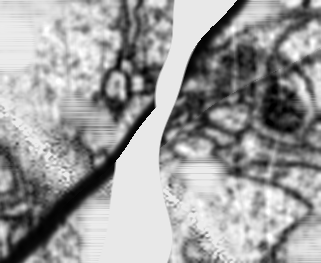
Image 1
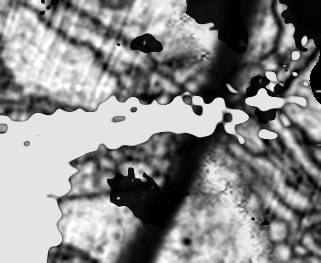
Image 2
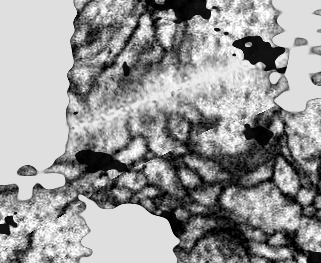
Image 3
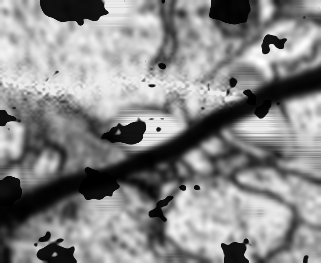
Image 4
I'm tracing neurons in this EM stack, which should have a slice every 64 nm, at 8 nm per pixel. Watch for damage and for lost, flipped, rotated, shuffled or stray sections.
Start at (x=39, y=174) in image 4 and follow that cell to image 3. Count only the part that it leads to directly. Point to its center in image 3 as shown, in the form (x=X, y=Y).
(x=287, y=180)

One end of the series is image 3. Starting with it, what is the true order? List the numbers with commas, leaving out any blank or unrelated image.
3, 1, 4, 2

